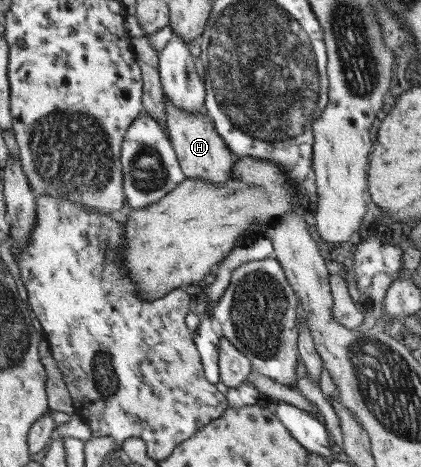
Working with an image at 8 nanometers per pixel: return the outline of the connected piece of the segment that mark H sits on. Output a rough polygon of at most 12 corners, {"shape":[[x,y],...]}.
{"shape":[[167,96],[166,126],[184,175],[218,186],[237,163],[207,112]]}

